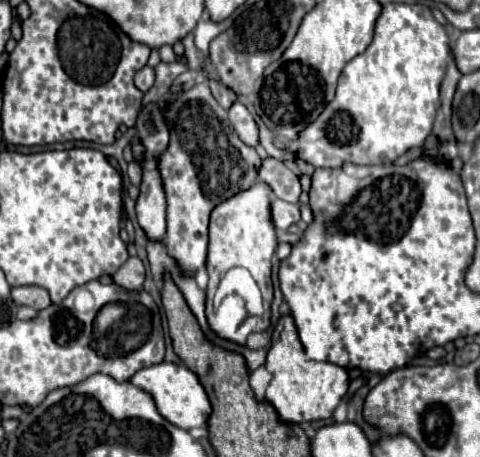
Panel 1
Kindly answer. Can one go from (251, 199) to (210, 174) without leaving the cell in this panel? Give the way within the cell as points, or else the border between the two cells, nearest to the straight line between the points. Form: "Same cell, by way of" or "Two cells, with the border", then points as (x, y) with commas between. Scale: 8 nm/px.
Two cells, with the border (206, 265), (209, 219), (212, 210), (218, 204), (224, 202), (224, 200), (249, 190), (259, 181)

